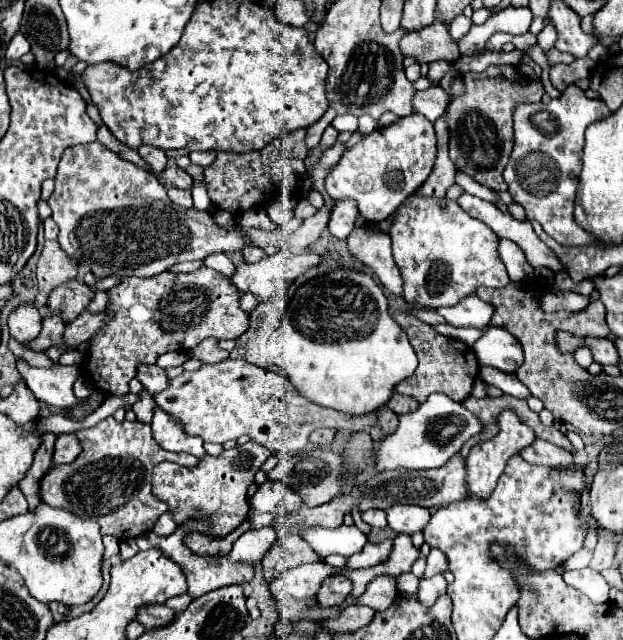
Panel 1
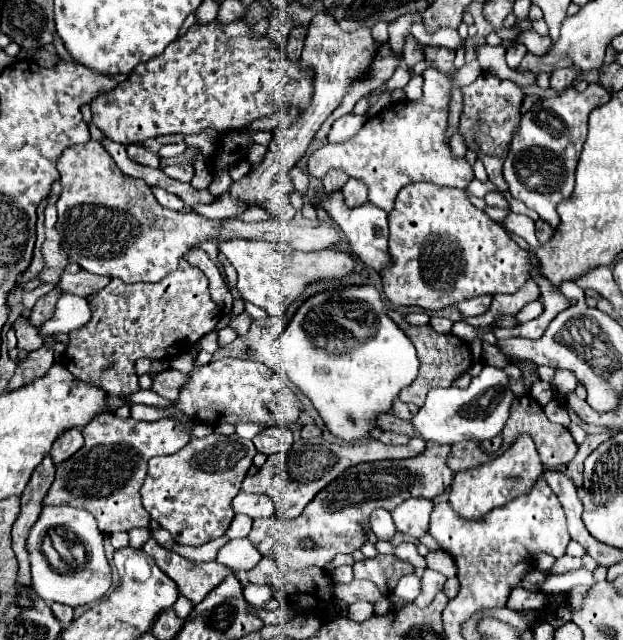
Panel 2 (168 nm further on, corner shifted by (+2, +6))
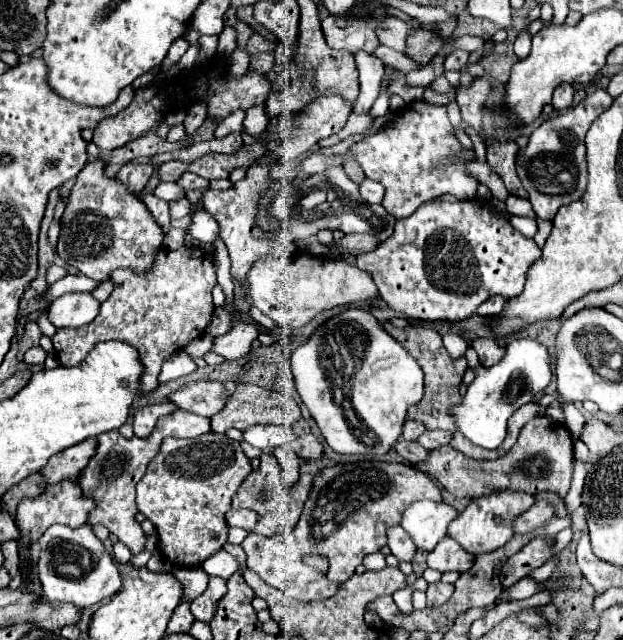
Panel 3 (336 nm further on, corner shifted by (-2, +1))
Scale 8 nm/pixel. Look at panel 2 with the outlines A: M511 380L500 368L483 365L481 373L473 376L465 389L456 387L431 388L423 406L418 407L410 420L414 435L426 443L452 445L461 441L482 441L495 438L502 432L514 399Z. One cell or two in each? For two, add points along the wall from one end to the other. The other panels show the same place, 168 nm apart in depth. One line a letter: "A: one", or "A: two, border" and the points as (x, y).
A: one

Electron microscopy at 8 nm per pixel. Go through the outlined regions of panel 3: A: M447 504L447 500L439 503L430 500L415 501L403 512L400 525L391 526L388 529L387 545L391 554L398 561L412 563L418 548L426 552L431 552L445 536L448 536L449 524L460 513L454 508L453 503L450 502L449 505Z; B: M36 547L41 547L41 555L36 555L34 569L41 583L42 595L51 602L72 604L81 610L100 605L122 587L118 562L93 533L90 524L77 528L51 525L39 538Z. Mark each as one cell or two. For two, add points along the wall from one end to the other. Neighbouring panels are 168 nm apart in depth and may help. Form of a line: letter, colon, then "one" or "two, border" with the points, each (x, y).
A: two, border (400, 525), (409, 536), (418, 547)
B: one

